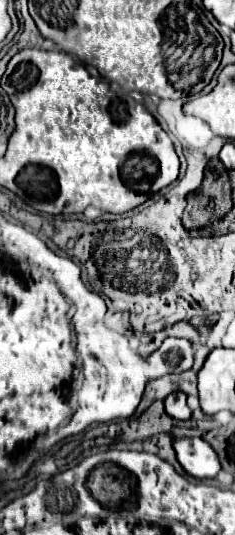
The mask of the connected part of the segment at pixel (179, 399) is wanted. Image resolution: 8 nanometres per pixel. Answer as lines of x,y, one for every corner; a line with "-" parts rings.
171,393
167,399
165,399
165,409
167,413
173,417
173,419
191,419
191,409
187,405
187,395
185,393

